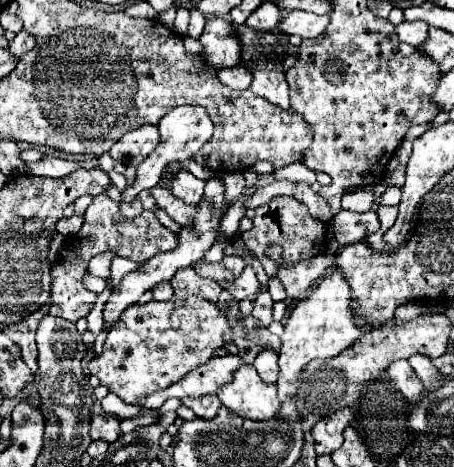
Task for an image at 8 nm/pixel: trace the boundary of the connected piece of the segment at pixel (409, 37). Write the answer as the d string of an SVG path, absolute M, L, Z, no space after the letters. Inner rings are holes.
M402 22L400 26L396 26L398 38L404 44L410 46L422 46L428 38L428 24L426 22Z

